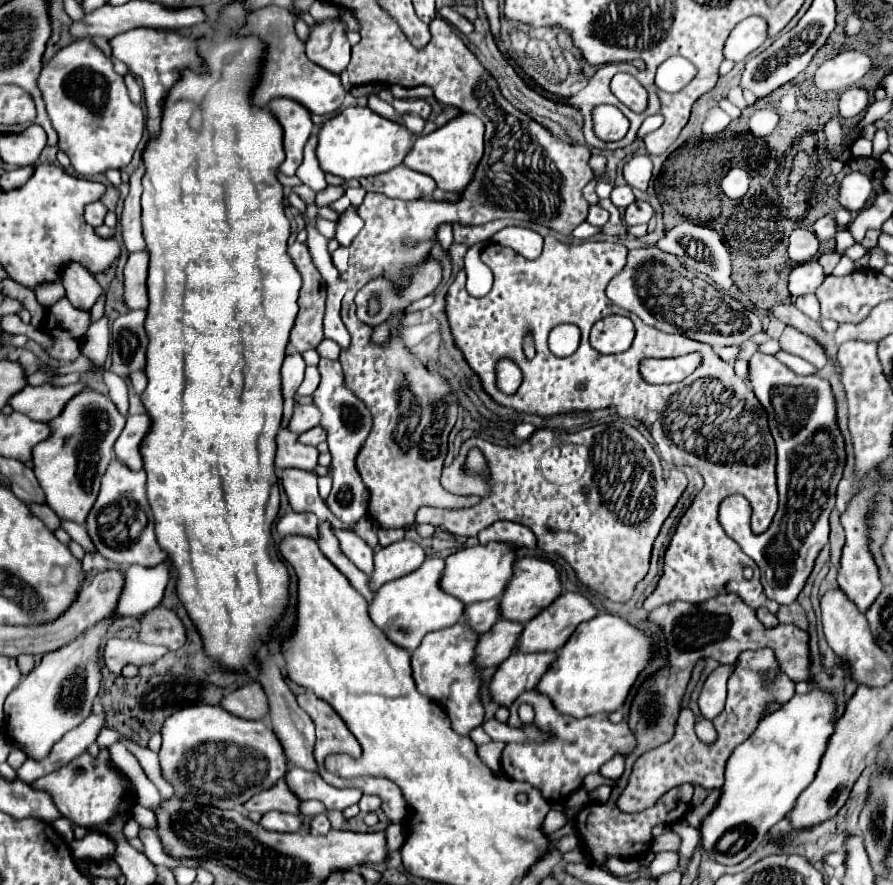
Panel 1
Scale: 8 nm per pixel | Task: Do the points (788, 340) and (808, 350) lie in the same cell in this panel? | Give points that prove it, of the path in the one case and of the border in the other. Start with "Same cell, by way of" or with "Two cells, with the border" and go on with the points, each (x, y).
Same cell, by way of (797, 347)

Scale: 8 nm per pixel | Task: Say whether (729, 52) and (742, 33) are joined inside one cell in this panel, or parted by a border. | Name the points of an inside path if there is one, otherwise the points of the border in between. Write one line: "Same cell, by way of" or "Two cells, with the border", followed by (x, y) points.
Same cell, by way of (738, 43)

